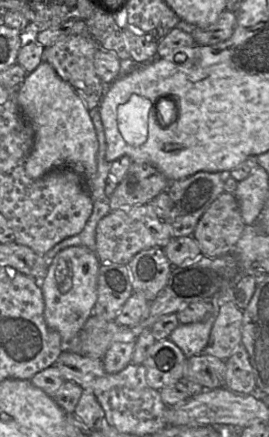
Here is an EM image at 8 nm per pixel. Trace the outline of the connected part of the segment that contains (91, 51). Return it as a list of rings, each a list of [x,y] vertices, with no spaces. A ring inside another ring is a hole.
[[[71,35],[59,39],[50,47],[44,48],[42,60],[48,62],[57,74],[74,88],[87,109],[90,111],[99,107],[106,92],[106,84],[99,78],[94,67],[94,56],[100,48],[96,41],[90,35]]]

